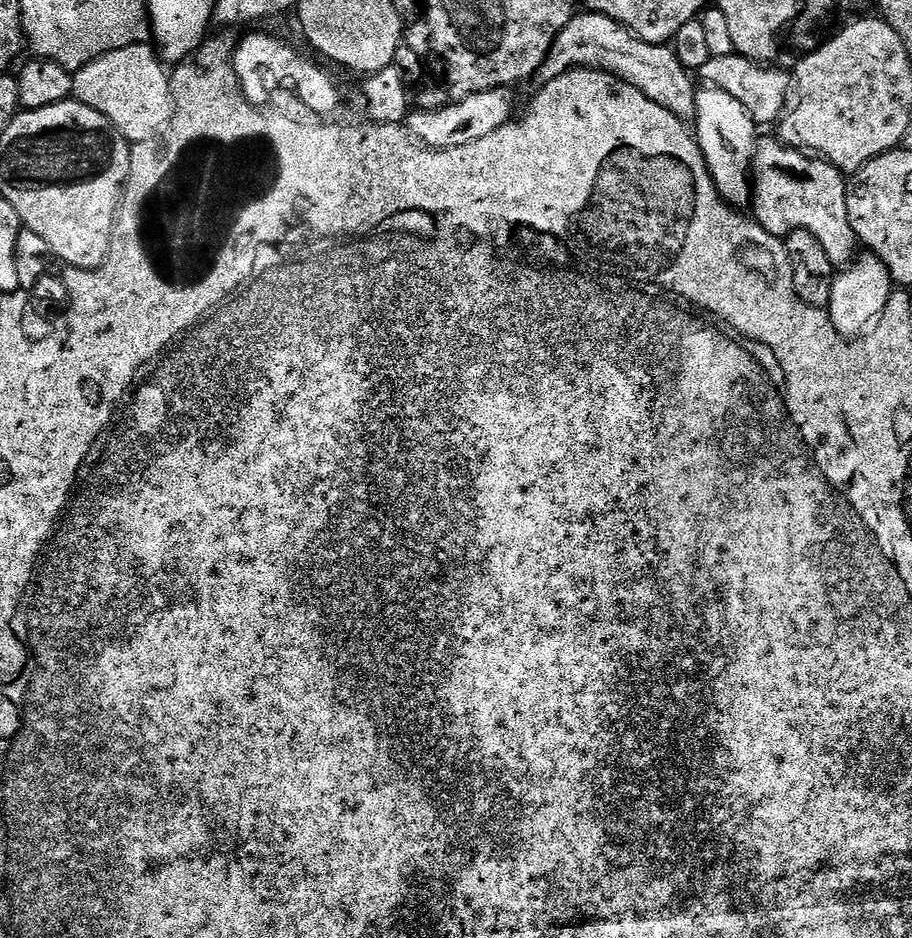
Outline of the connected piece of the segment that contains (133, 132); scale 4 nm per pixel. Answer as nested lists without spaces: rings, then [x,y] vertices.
[[[148,44],[110,50],[110,54],[102,54],[76,71],[72,77],[72,96],[98,110],[125,140],[139,146],[151,141],[151,136],[174,116],[170,76],[163,67],[160,57]]]

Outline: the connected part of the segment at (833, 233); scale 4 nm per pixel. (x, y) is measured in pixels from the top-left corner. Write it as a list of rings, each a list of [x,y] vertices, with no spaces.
[[[760,138],[756,141],[750,179],[750,204],[756,207],[754,219],[767,232],[781,238],[789,236],[794,230],[806,230],[814,234],[836,270],[847,268],[856,259],[858,241],[846,210],[848,186],[845,173],[839,168],[807,152],[789,148],[787,144],[781,144],[779,139]]]

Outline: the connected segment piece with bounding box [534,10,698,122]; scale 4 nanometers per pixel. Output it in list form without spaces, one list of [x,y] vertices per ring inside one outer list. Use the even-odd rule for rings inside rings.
[[[584,10],[566,22],[536,71],[535,83],[540,86],[549,84],[573,68],[598,68],[608,72],[642,90],[650,102],[658,102],[658,106],[670,110],[679,120],[695,121],[698,88],[692,85],[693,77],[680,65],[671,47],[639,40],[633,32],[602,14]]]

